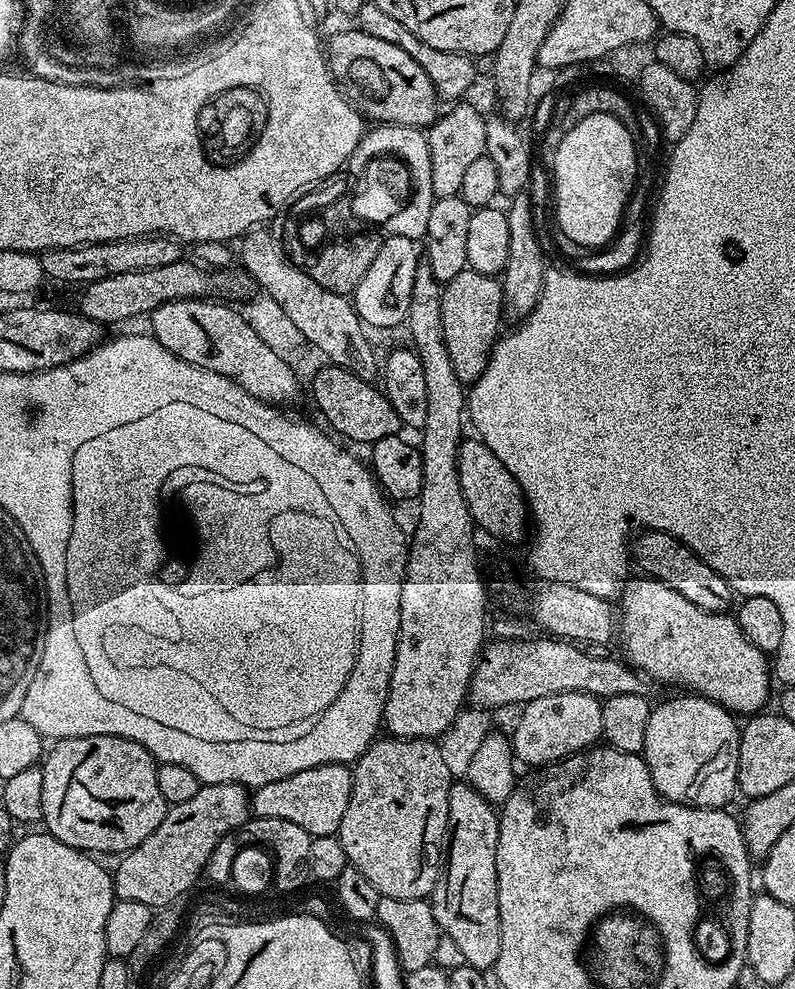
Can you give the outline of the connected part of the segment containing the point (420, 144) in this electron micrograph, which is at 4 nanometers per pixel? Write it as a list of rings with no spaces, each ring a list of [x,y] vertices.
[[[381,124],[369,127],[352,155],[353,161],[372,156],[373,154],[399,153],[412,163],[412,176],[415,176],[415,196],[412,197],[412,204],[406,209],[402,218],[391,220],[382,225],[383,231],[390,236],[398,238],[410,238],[420,242],[427,236],[426,222],[430,222],[430,210],[432,209],[432,187],[430,186],[430,146],[427,135],[419,128],[402,126],[401,124]]]

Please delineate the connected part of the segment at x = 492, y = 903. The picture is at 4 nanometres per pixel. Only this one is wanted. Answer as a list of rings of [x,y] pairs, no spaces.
[[[456,782],[452,785],[448,799],[448,826],[450,835],[446,841],[446,879],[442,890],[434,896],[434,918],[441,933],[454,938],[466,964],[492,970],[498,962],[498,950],[502,950],[496,873],[500,817],[493,801],[478,794],[472,784]]]

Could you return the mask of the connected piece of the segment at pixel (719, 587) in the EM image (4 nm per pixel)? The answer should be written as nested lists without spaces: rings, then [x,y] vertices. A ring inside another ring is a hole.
[[[644,530],[631,541],[630,552],[631,555],[636,555],[636,564],[644,571],[641,573],[645,577],[666,582],[670,590],[678,590],[678,594],[694,602],[694,606],[707,612],[728,612],[733,607],[734,593],[726,578],[706,566],[706,562],[694,555],[678,537],[671,536],[668,532]]]

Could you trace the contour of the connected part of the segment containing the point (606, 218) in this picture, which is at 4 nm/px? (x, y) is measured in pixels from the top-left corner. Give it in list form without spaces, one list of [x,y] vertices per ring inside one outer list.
[[[590,114],[565,134],[554,154],[554,162],[550,165],[550,176],[554,181],[554,220],[556,218],[560,223],[565,238],[581,244],[584,250],[603,249],[612,243],[620,230],[624,208],[638,175],[632,135],[633,129],[622,126],[618,118],[610,118],[610,114]]]

